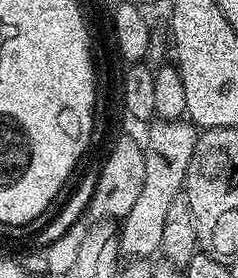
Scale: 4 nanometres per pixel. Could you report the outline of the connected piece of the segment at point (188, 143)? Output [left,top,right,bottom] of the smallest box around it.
[119,120,198,259]

